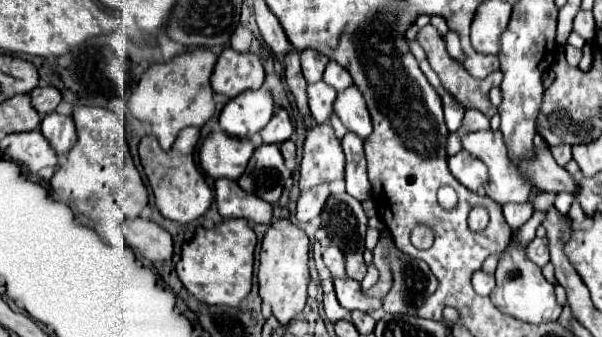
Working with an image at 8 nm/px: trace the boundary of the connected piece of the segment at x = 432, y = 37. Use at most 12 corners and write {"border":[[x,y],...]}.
{"border":[[430,24],[420,30],[432,70],[464,108],[488,118],[496,114],[490,88],[500,86],[500,70],[472,78],[446,52],[444,38]]}

